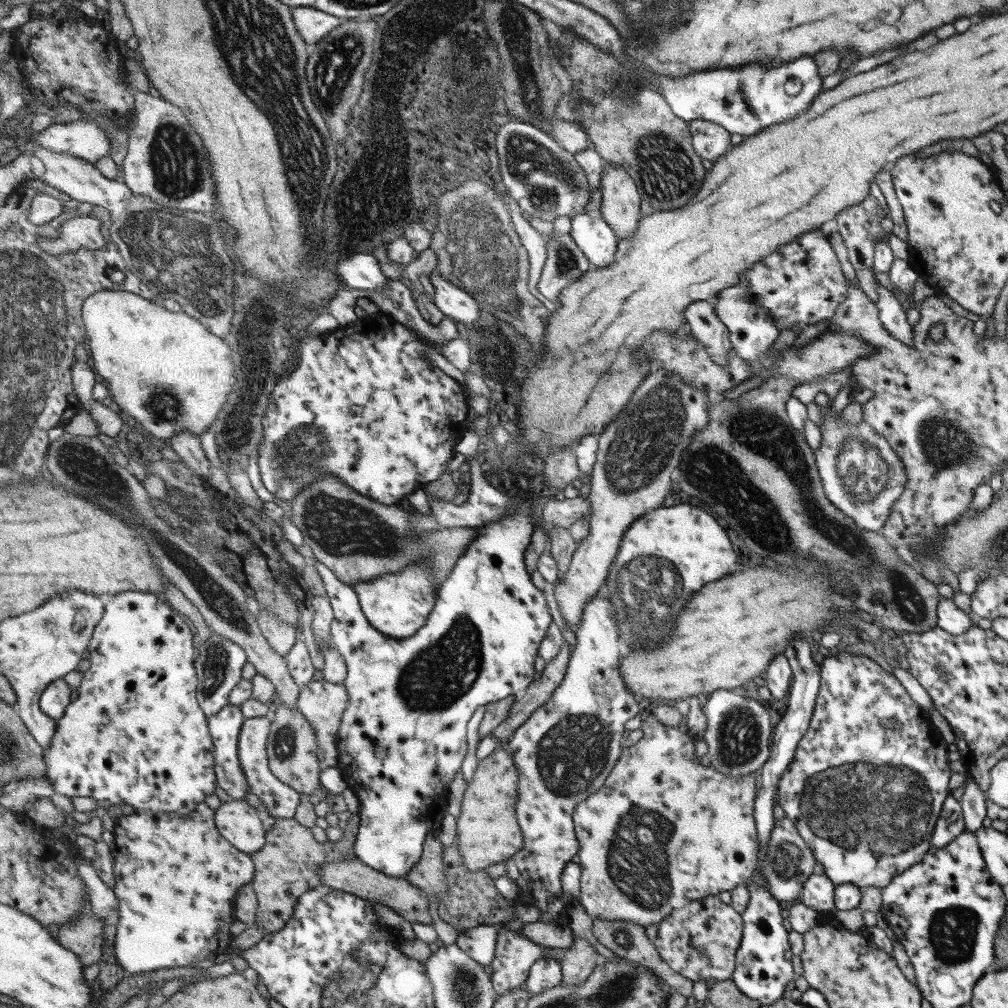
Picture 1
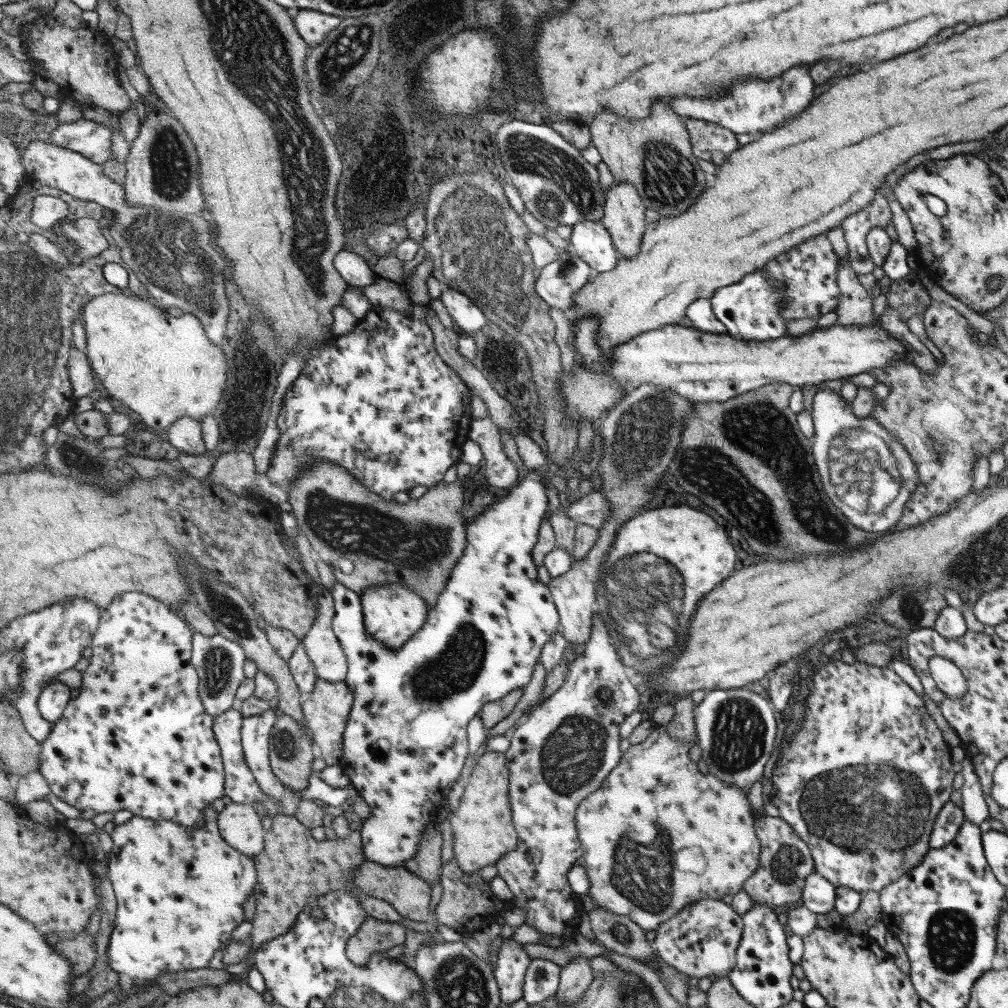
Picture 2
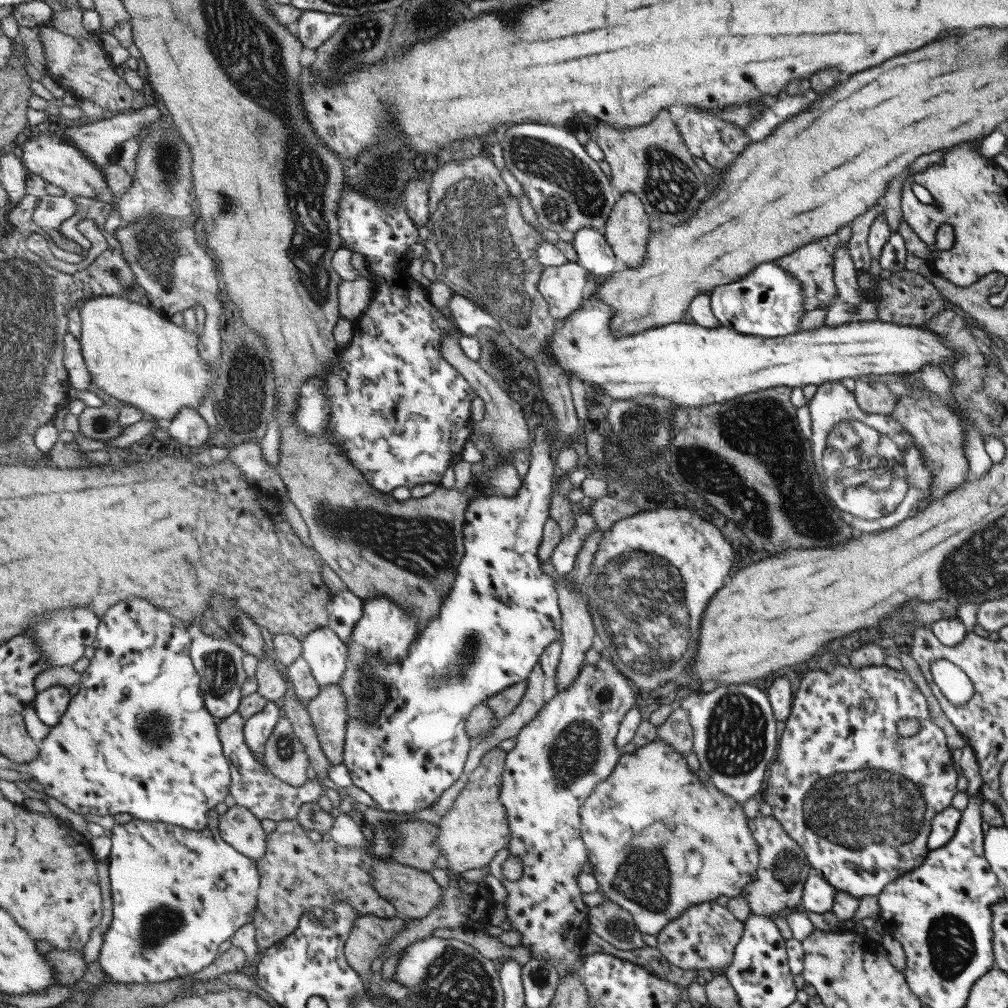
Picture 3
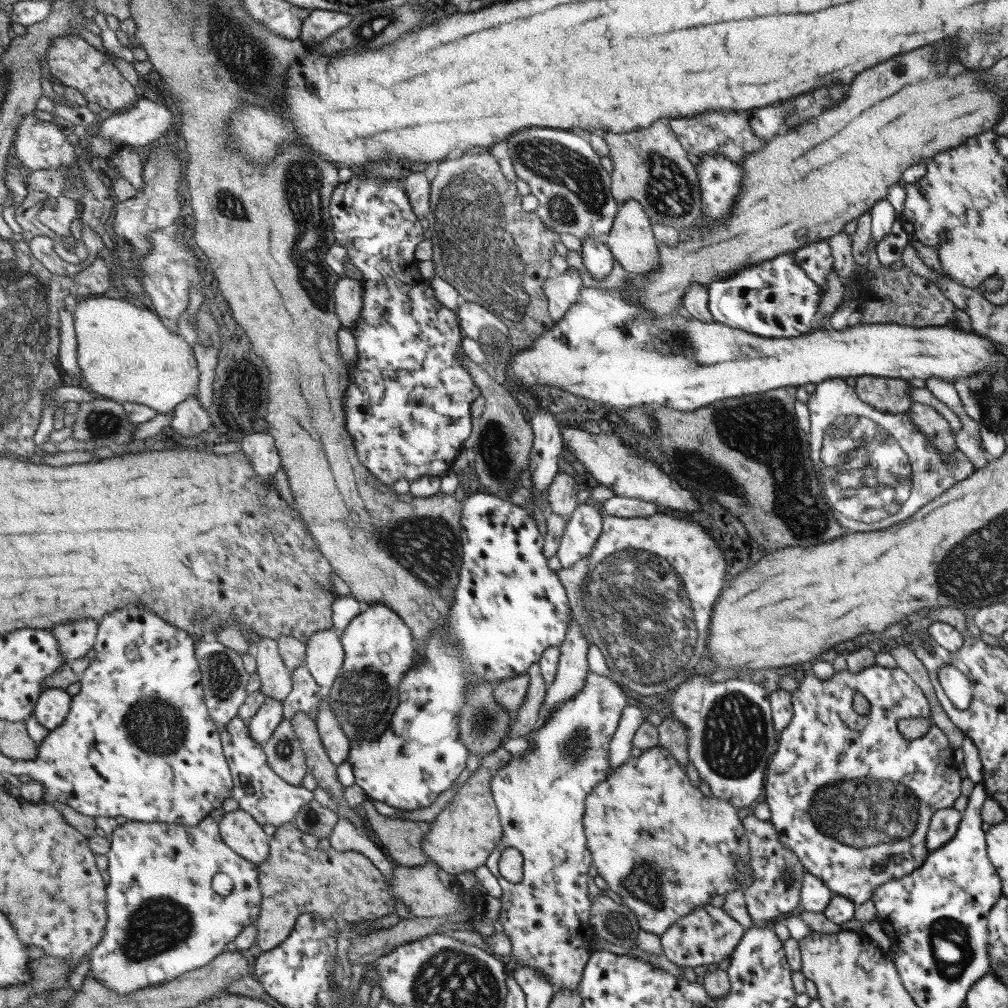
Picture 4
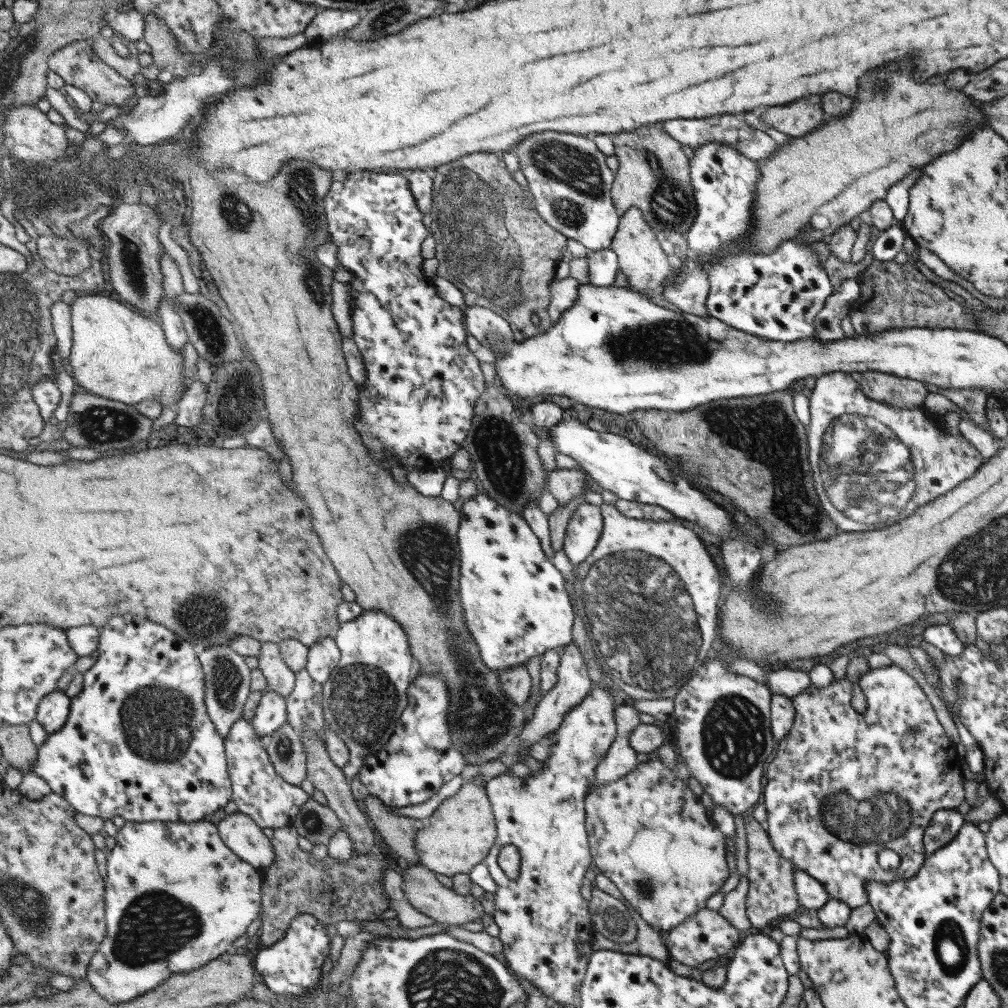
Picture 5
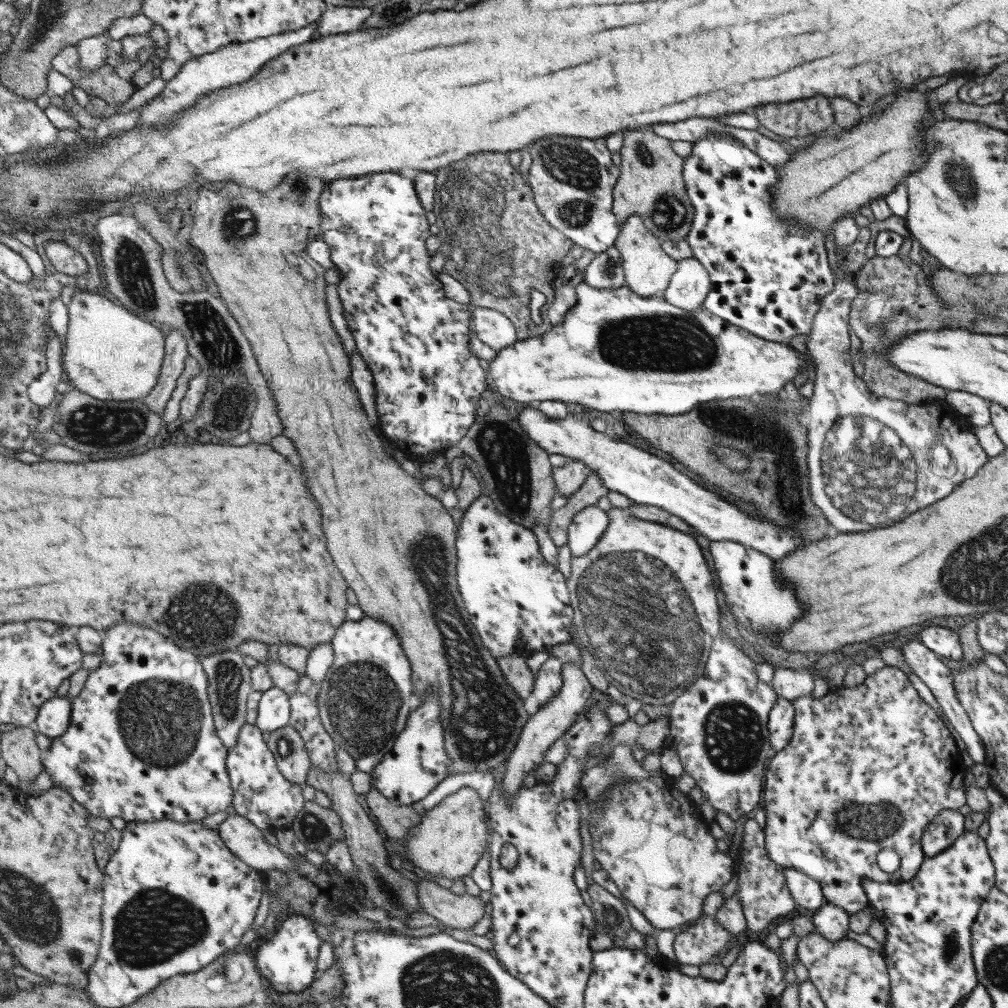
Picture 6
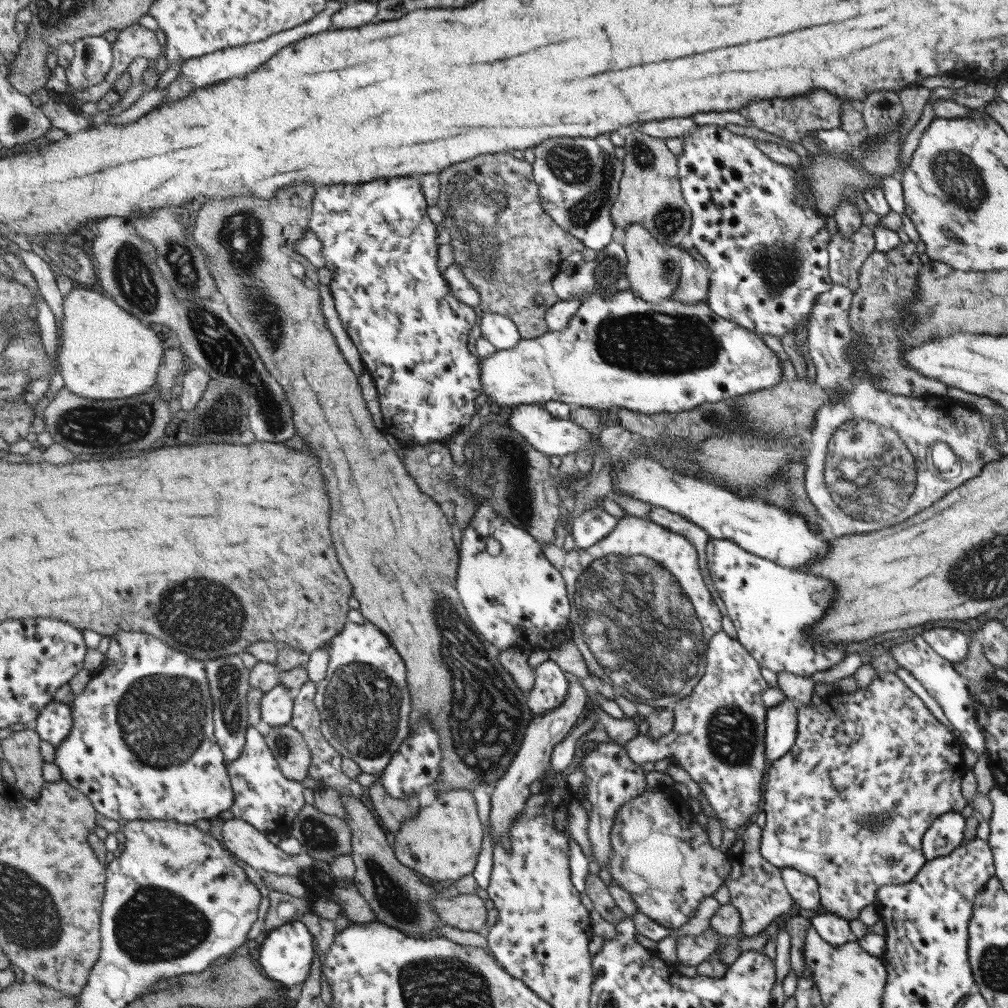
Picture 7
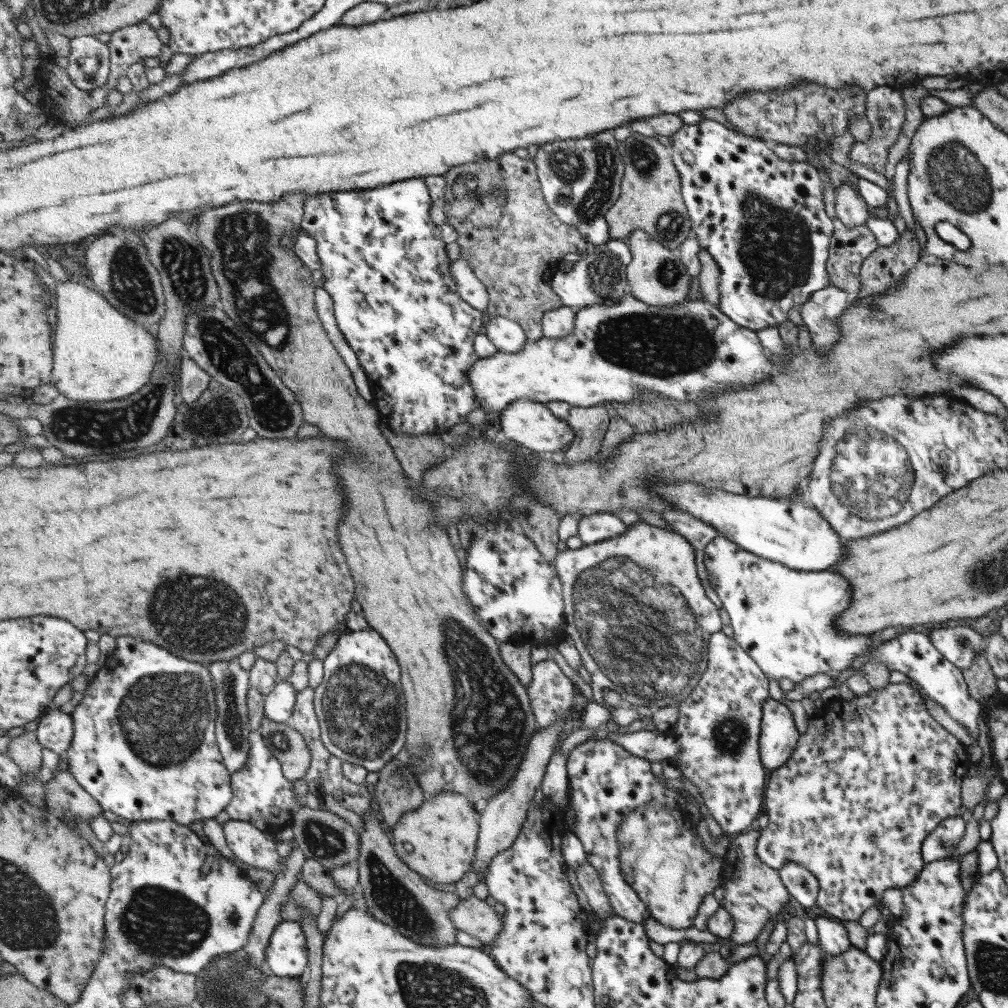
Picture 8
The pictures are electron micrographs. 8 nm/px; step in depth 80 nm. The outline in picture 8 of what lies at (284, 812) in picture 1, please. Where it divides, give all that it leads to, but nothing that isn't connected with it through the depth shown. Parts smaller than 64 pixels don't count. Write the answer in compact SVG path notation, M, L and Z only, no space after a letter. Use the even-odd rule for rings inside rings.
M282 680L280 684L265 696L265 712L269 720L273 722L286 723L289 721L298 702L298 691L288 680Z

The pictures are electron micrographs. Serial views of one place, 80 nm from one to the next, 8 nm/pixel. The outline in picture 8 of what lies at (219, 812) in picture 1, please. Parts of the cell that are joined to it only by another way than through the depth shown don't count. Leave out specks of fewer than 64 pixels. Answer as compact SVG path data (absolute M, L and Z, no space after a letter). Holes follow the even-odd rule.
M230 819L223 825L223 832L230 850L236 858L253 867L278 875L283 872L285 859L277 852L277 843L269 839L266 831L259 830L252 822Z

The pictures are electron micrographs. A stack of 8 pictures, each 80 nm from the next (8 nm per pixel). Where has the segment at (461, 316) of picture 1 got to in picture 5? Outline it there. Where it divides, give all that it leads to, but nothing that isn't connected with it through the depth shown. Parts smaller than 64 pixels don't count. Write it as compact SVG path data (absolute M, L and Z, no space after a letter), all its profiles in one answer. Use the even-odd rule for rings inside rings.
M473 305L465 307L465 326L469 335L475 336L485 344L487 334L495 332L501 334L507 341L514 342L514 330L506 318L501 318L494 310L483 306Z

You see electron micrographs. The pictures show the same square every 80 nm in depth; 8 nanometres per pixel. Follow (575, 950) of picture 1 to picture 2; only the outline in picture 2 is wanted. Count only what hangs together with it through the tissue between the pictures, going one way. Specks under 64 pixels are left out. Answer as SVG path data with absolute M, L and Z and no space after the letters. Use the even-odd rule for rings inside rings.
M593 958L573 959L562 967L557 997L566 1006L576 1006L594 981Z

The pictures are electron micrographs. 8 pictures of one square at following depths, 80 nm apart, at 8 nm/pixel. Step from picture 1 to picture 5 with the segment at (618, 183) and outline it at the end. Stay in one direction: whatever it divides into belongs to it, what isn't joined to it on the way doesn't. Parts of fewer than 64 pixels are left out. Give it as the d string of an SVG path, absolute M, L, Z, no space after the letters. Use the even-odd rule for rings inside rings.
M633 207L627 213L622 214L619 230L613 238L610 249L617 254L620 270L626 276L628 284L637 292L664 286L667 276L671 272L667 258L661 252L661 248L653 236L653 229L649 224L643 224L644 217L637 207Z

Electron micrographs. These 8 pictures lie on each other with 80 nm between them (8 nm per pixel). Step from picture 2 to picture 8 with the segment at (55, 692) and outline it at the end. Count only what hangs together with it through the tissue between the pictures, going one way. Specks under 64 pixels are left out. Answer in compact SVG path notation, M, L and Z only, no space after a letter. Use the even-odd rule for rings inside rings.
M52 706L40 719L36 729L40 743L61 756L65 756L74 742L74 717L67 708Z

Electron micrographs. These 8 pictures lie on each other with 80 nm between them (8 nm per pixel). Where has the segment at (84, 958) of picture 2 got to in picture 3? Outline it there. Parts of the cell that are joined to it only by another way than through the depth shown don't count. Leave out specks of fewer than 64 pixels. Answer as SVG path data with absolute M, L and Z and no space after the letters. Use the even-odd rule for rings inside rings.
M53 949L50 953L47 953L46 959L56 970L56 980L60 984L74 984L78 982L89 966L83 961L83 949L81 951Z

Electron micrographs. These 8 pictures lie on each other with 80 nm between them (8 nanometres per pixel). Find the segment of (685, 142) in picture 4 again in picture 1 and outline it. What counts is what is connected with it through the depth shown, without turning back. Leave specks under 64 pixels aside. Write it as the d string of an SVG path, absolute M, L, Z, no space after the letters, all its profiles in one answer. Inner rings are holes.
M706 120L689 121L690 138L695 154L711 163L721 156L729 146L729 133L722 126Z

